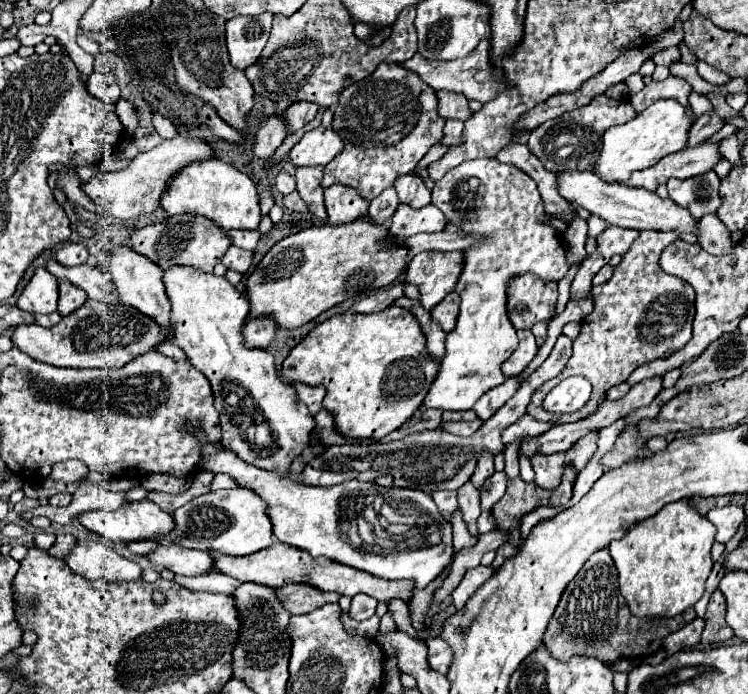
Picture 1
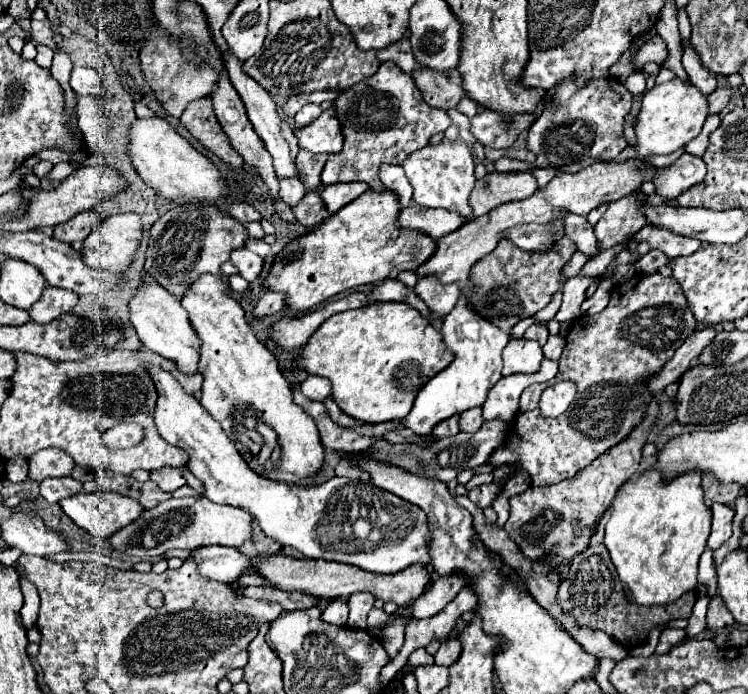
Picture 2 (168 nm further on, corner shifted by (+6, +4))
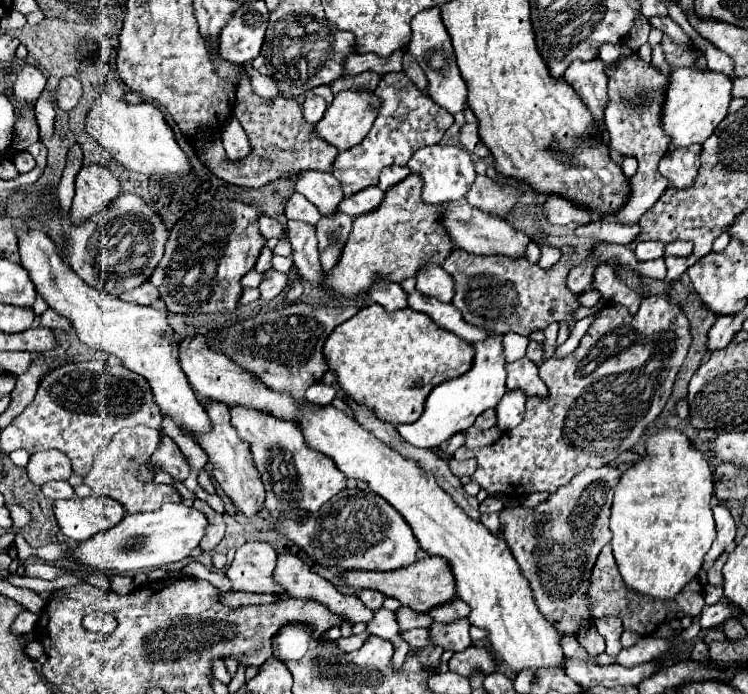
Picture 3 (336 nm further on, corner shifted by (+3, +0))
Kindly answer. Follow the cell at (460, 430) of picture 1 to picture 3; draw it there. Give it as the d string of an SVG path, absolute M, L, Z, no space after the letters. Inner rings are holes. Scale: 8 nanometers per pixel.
M494 409L484 411L484 413L476 419L474 425L476 425L478 429L490 429L490 427L494 427L494 425L496 425L496 411L494 411Z

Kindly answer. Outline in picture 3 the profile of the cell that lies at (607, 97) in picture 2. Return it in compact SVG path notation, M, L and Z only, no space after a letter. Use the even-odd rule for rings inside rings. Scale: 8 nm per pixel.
M594 59L594 61L572 61L572 65L564 73L564 81L568 81L578 91L578 95L584 101L584 105L592 111L596 121L600 121L602 133L606 133L606 129L602 125L604 107L608 103L604 63L600 59Z

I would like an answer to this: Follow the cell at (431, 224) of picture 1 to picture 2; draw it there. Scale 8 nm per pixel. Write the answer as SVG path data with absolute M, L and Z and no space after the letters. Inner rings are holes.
M411 205L399 211L397 227L401 229L417 229L437 239L455 229L459 229L465 219L459 213L451 213L447 209L427 209L421 205Z

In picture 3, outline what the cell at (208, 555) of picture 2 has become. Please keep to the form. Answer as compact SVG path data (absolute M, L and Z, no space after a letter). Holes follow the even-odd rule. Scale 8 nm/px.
M244 543L228 567L228 577L236 591L284 595L286 589L274 579L274 567L276 551L272 545Z

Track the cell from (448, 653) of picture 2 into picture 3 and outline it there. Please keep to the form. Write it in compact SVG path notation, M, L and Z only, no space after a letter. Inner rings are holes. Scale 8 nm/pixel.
M468 647L466 651L456 653L448 665L450 671L462 677L472 677L476 671L480 671L482 675L490 675L496 671L496 661L492 659L492 655L486 649L478 647Z

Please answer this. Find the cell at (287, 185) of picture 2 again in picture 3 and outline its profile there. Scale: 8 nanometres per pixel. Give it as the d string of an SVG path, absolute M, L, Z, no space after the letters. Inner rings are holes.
M294 193L286 205L286 217L288 219L300 219L306 221L310 225L316 225L316 221L320 221L320 211L316 209L316 205L312 205L306 197L300 197L300 193Z

